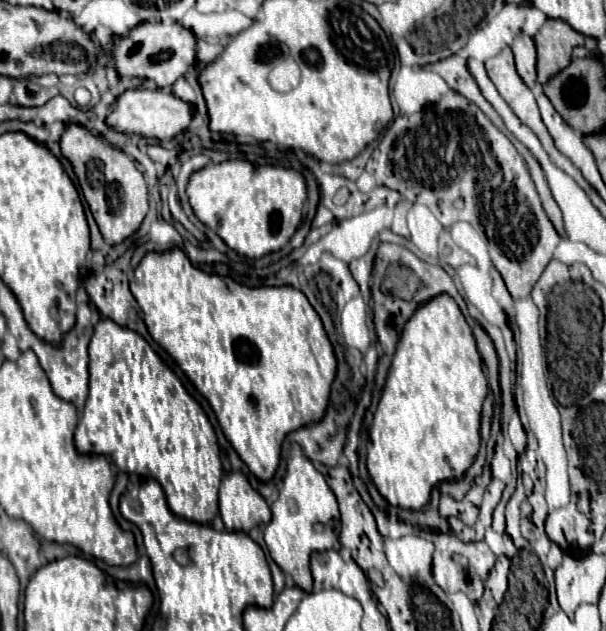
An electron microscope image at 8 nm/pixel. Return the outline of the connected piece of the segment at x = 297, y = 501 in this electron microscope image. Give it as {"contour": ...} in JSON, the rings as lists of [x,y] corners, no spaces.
{"contour":[[[291,444],[291,456],[287,462],[283,488],[279,492],[279,498],[273,502],[271,512],[273,512],[273,520],[265,528],[267,550],[271,558],[279,564],[279,568],[285,574],[293,576],[295,584],[301,590],[311,592],[313,588],[313,576],[311,576],[311,566],[309,566],[311,554],[331,550],[333,544],[337,542],[337,536],[333,534],[333,530],[327,528],[323,532],[315,532],[313,524],[327,522],[331,516],[339,516],[339,508],[337,508],[335,494],[327,486],[323,474],[313,466],[313,462],[305,456],[305,452],[301,452],[299,444]]]}

